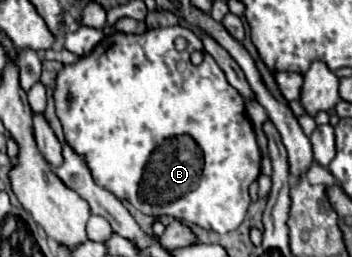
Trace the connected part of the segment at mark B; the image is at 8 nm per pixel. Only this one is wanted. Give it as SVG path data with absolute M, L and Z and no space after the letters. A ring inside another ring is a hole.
M168 26L138 36L122 32L106 36L88 56L58 72L54 102L68 144L86 156L94 180L120 200L128 200L144 214L166 214L218 234L232 232L242 224L252 202L248 186L260 174L260 148L242 96L230 88L224 72L190 28ZM178 36L188 40L186 52L174 48ZM194 50L204 54L200 66L190 62Z

